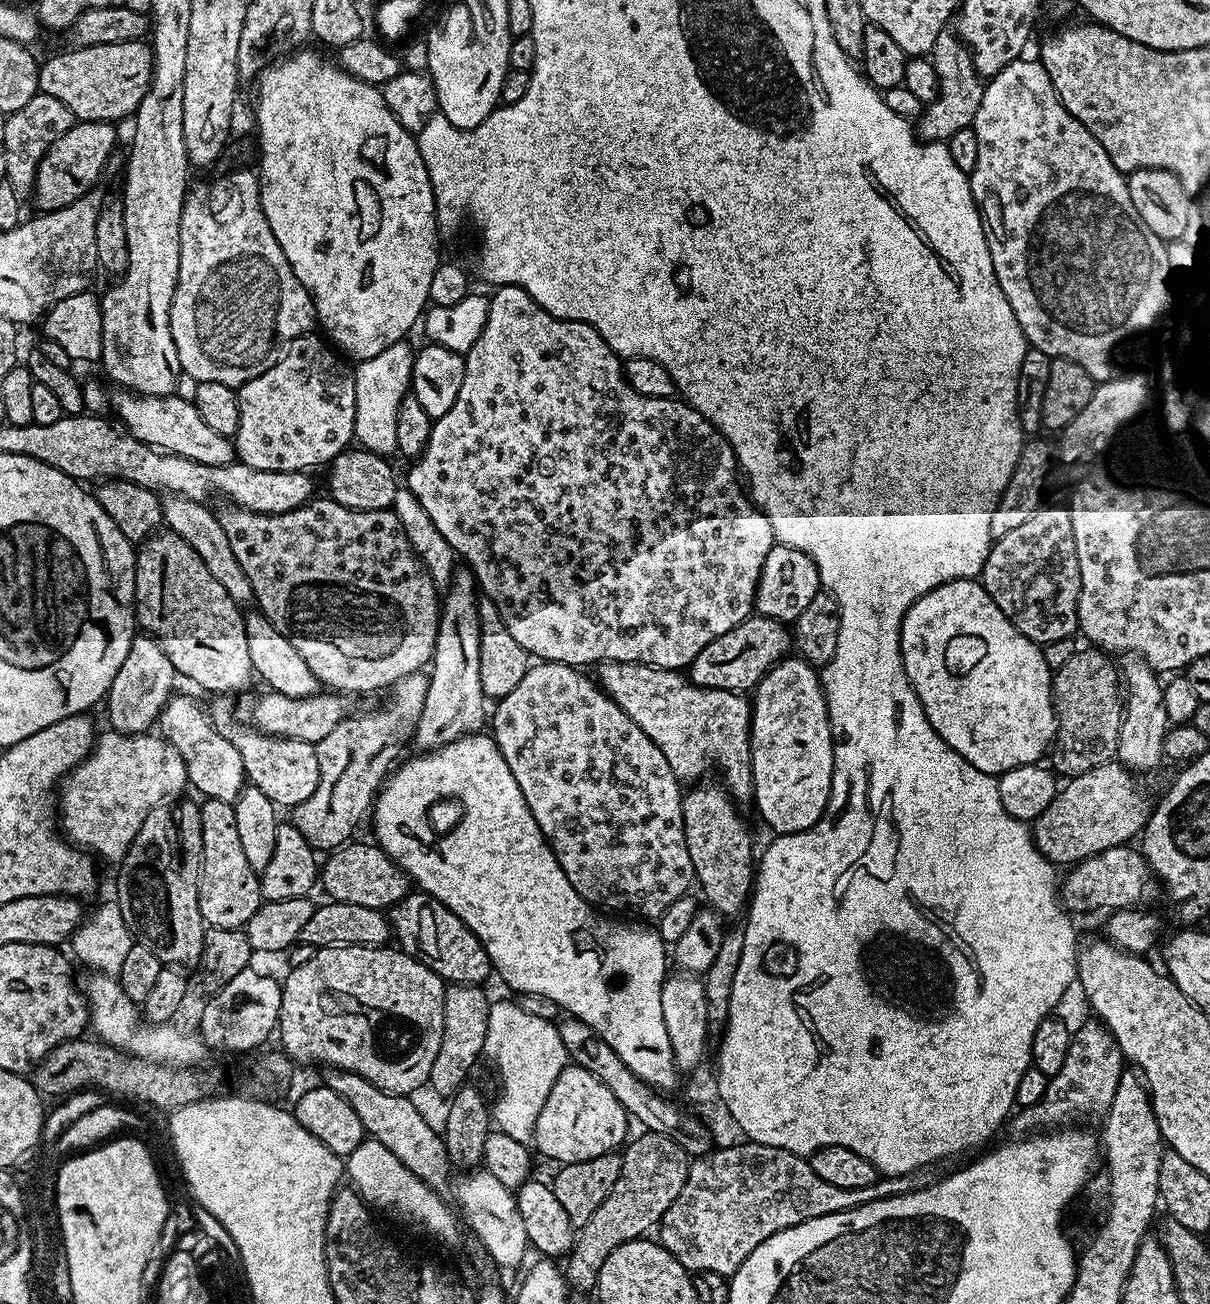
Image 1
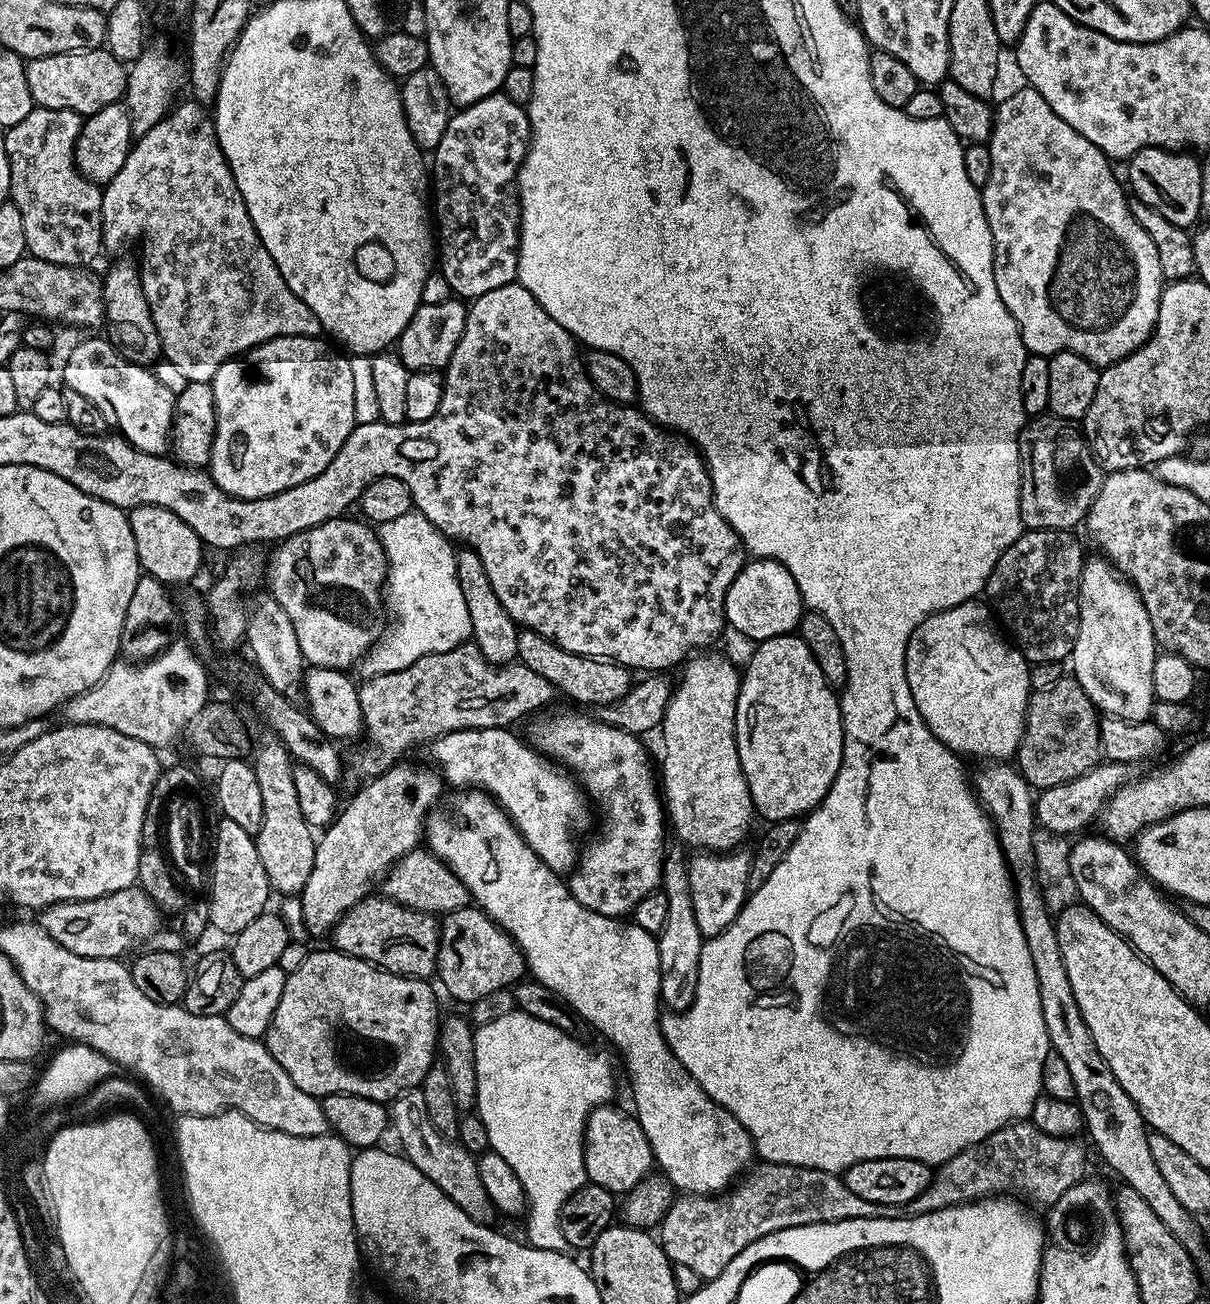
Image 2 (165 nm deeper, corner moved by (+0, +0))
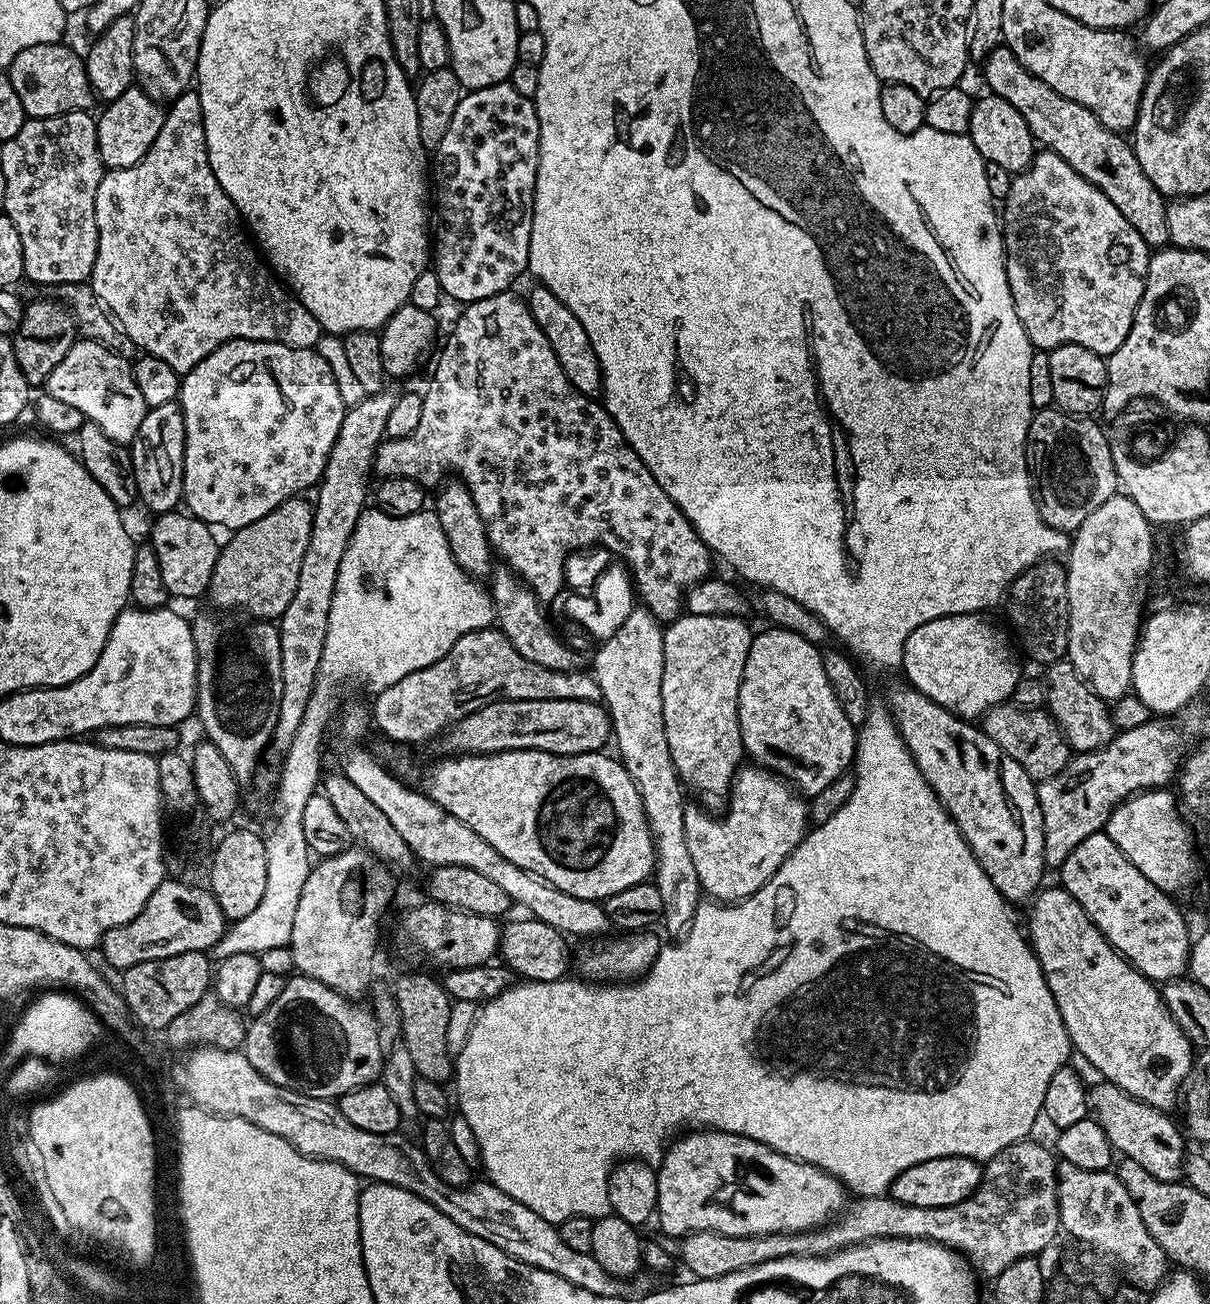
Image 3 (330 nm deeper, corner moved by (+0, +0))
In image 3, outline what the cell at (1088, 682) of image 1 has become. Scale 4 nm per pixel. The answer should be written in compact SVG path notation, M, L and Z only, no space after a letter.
M1011 702L996 704L984 712L982 730L1000 749L1010 754L1010 758L1014 758L1014 762L1018 762L1018 766L1022 766L1034 782L1048 780L1058 774L1070 759L1064 733L1057 726L1056 719L1044 708L1019 708Z

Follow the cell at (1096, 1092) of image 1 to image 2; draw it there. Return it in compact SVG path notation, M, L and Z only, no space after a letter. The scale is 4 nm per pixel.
M1013 1122L994 1130L982 1142L954 1154L947 1162L935 1169L930 1186L918 1198L905 1204L875 1204L866 1202L866 1198L858 1198L853 1194L837 1173L823 1172L802 1166L789 1164L757 1163L743 1173L742 1179L723 1194L715 1196L680 1196L677 1197L667 1214L658 1226L658 1239L668 1259L675 1265L680 1264L694 1270L701 1281L716 1279L750 1242L758 1242L766 1234L774 1234L778 1230L786 1230L790 1226L806 1226L807 1224L825 1224L850 1218L902 1218L903 1216L921 1216L934 1210L942 1210L959 1204L969 1204L971 1200L985 1200L987 1196L1009 1195L1032 1204L1050 1206L1070 1190L1079 1180L1085 1179L1088 1168L1088 1156L1084 1153L1081 1141L1066 1136L1055 1136L1038 1130L1030 1122Z

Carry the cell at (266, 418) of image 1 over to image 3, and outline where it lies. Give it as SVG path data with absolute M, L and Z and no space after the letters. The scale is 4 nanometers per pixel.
M231 340L218 346L210 355L202 358L198 366L183 373L178 403L184 419L183 507L191 515L203 520L205 524L215 526L217 529L228 528L227 530L249 526L264 515L270 514L275 508L279 508L284 500L303 493L303 488L311 489L319 485L320 475L330 458L330 450L334 450L334 438L338 438L338 430L342 430L342 418L346 411L342 394L338 394L338 382L334 382L334 370L330 370L330 362L326 362L322 354L318 354L315 348L291 348L269 340Z

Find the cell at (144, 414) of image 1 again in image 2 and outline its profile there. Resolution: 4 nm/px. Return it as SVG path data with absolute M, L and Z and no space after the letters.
M111 339L84 340L74 345L64 364L62 384L94 402L108 425L138 450L155 456L163 456L169 451L176 393L158 382L151 367L127 360Z

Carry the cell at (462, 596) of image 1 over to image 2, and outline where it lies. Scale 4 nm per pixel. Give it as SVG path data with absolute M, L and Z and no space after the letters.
M399 764L383 769L379 774L373 775L376 777L369 784L362 785L349 798L348 805L345 808L343 805L337 811L336 819L323 829L322 835L317 839L314 870L310 870L310 878L306 878L306 886L298 897L302 902L302 918L309 937L320 936L323 932L324 935L331 933L337 922L373 891L372 883L375 880L377 883L389 868L394 867L407 852L413 852L421 843L426 832L426 817L433 805L441 799L442 780L431 767L411 768L408 764Z

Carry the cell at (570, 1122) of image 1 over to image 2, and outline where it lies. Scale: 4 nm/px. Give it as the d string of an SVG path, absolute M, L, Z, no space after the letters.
M611 1103L596 1108L588 1115L588 1123L584 1125L584 1161L589 1181L613 1194L626 1194L638 1182L642 1182L653 1171L654 1161L650 1142L646 1134L642 1134L642 1126L635 1115L623 1112L620 1108L612 1108Z

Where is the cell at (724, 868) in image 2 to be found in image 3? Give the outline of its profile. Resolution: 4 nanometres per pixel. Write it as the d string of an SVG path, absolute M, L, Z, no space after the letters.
M741 767L737 771L723 814L713 814L696 802L689 803L682 814L682 826L686 826L686 846L690 849L690 859L698 874L701 893L716 902L739 902L754 894L804 841L810 828L805 797L794 790L793 785L767 768L748 767L752 768Z

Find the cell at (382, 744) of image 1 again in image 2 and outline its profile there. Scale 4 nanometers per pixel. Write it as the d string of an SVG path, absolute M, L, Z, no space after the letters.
M471 642L462 643L442 654L418 658L418 662L414 662L414 666L406 666L406 670L369 676L363 683L359 685L360 706L364 715L364 732L372 743L372 748L366 749L364 756L369 766L376 768L372 770L389 767L400 758L395 756L410 751L415 744L427 745L451 732L467 728L508 728L515 720L523 721L551 705L552 696L557 695L556 687L546 682L542 674L534 674L534 670L519 662L499 666L486 662L486 658L482 658L482 650L478 650Z

